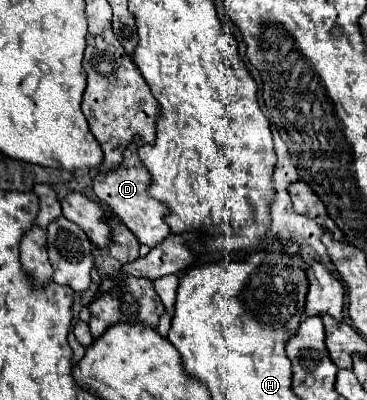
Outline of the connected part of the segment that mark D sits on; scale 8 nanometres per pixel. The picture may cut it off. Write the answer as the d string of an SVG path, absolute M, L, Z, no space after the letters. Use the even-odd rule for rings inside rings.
M136 139L126 147L120 167L112 173L98 173L94 177L92 187L98 199L104 201L122 219L122 223L136 235L140 243L148 247L156 247L170 235L170 227L164 221L164 217L168 215L168 207L148 193L148 185L150 185L148 181L150 181L150 173L138 159L138 139Z

